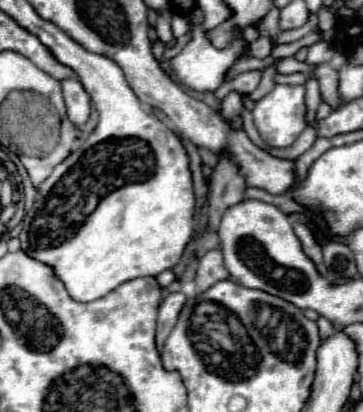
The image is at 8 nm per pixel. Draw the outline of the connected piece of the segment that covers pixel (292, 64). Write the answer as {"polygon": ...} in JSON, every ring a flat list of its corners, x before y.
{"polygon":[[287,57,281,59,278,66,278,73,282,75,289,75,295,72,302,72,309,74,316,68,316,65,310,65,306,62,299,62,294,57]]}

